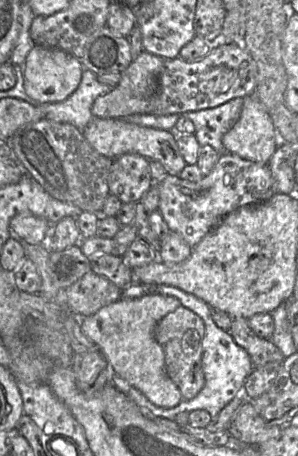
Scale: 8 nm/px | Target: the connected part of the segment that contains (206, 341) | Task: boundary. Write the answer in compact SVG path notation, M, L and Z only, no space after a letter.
M133 282L122 290L121 299L139 298L145 294L153 293L177 298L182 306L192 310L204 322L205 336L203 339L202 370L205 376L205 384L194 398L190 400L182 399L178 405L170 408L159 407L151 403L140 391L113 372L112 384L131 399L140 409L147 409L157 417L174 420L174 417L179 412L185 411L190 413L196 409L203 409L209 412L212 418L215 418L230 401L243 393L244 382L254 370L250 356L245 349L234 341L230 333L222 330L215 324L212 318L211 308L206 302L177 287L169 285L145 285L139 282Z

